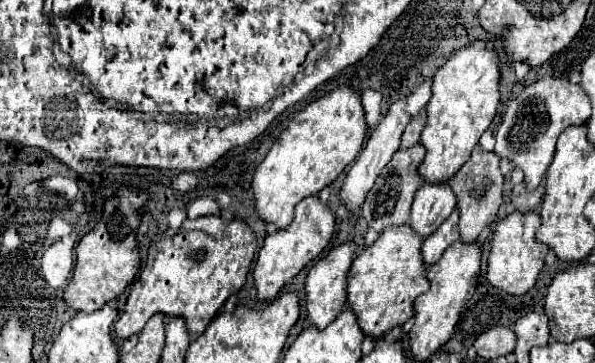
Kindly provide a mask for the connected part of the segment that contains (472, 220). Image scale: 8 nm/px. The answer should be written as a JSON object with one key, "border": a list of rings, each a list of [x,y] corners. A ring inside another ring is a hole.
{"border":[[[476,146],[470,160],[450,180],[454,194],[458,198],[458,208],[460,208],[460,224],[458,224],[460,238],[466,242],[476,240],[482,228],[496,220],[498,206],[502,204],[502,186],[504,186],[504,176],[498,168],[498,162],[500,158],[494,152],[484,152],[480,146]]]}

